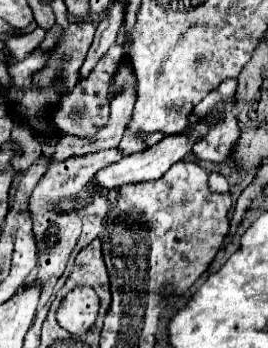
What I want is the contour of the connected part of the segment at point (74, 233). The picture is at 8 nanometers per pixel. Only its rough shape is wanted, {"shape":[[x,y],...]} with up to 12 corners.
{"shape":[[108,148],[49,167],[30,196],[38,282],[60,276],[80,236],[56,204],[124,154]]}

